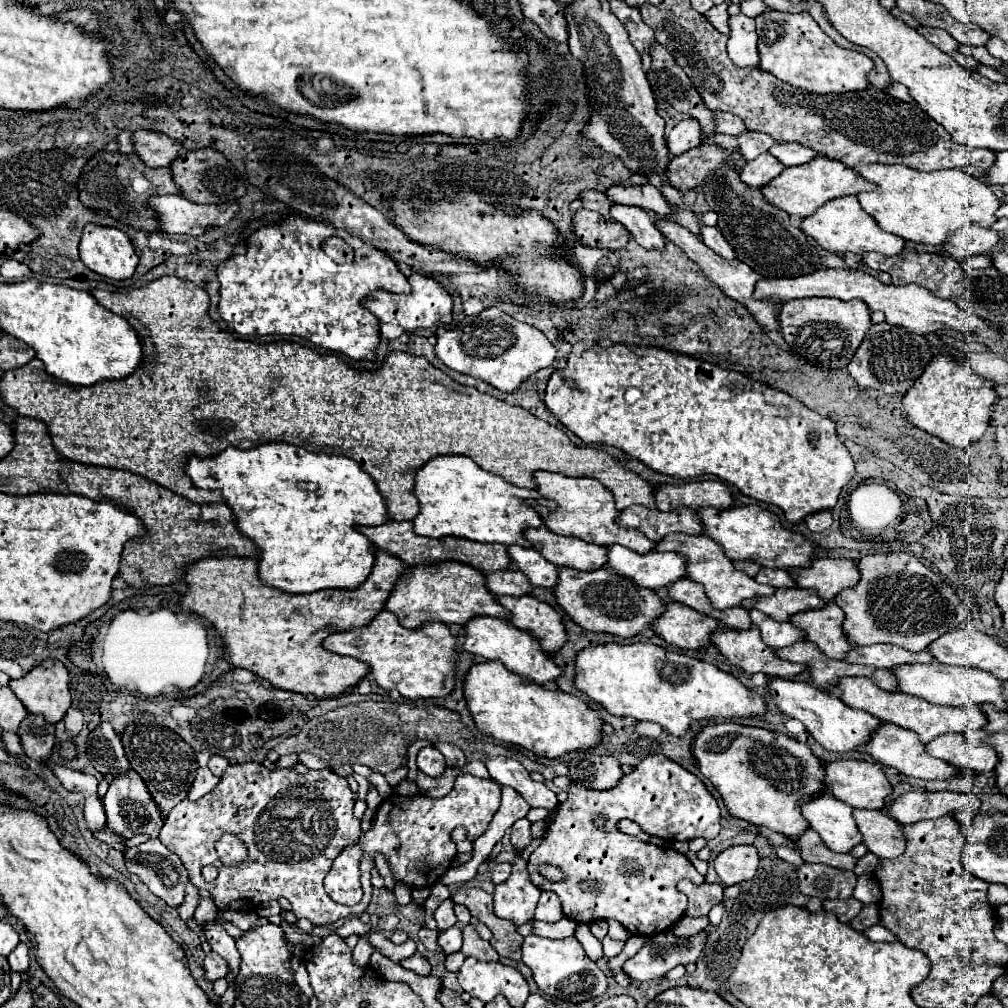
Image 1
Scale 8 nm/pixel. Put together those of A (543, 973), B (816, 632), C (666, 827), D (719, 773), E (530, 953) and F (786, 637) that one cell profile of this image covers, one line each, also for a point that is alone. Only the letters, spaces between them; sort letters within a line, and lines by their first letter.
A E
B
C
D
F

